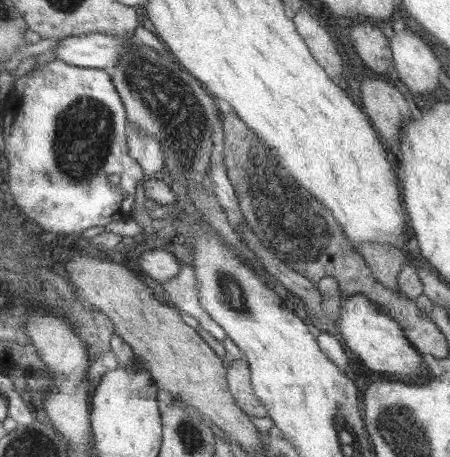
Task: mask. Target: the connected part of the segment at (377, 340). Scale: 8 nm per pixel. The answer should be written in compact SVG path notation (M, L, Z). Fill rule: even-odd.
M343 296L341 302L345 304L341 310L341 316L335 322L349 350L357 354L367 368L385 372L395 382L425 384L433 378L433 374L429 372L429 366L421 358L421 352L407 338L405 328L391 316L381 314L381 306L377 302L373 302L369 296L351 296L351 298Z

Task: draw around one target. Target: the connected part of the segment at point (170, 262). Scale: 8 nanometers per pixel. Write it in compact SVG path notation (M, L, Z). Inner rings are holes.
M153 248L147 250L143 256L139 256L139 266L147 276L157 280L159 284L169 282L181 274L183 262L175 258L175 254L167 248Z

